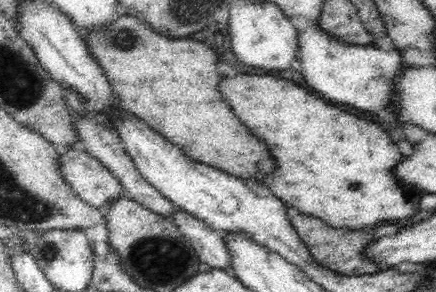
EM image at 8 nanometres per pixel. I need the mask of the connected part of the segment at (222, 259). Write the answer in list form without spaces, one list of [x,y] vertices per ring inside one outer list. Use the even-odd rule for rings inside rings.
[[[183,210],[174,211],[168,219],[176,224],[184,237],[190,241],[201,263],[230,272],[232,260],[224,244],[224,231],[210,228],[205,222]]]

